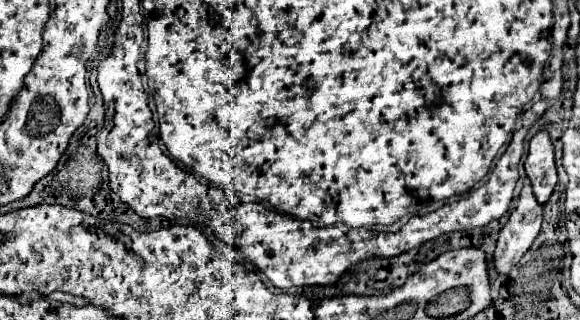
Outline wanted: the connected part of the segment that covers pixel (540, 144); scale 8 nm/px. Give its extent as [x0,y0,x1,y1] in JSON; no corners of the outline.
[524,131,558,205]

